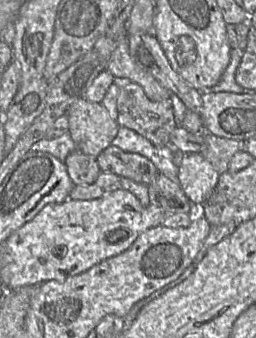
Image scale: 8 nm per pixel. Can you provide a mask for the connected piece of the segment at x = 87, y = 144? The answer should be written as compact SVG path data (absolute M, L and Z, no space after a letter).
M81 98L71 105L67 111L67 116L69 133L77 149L95 158L112 144L120 127L101 102L90 102L85 98Z

